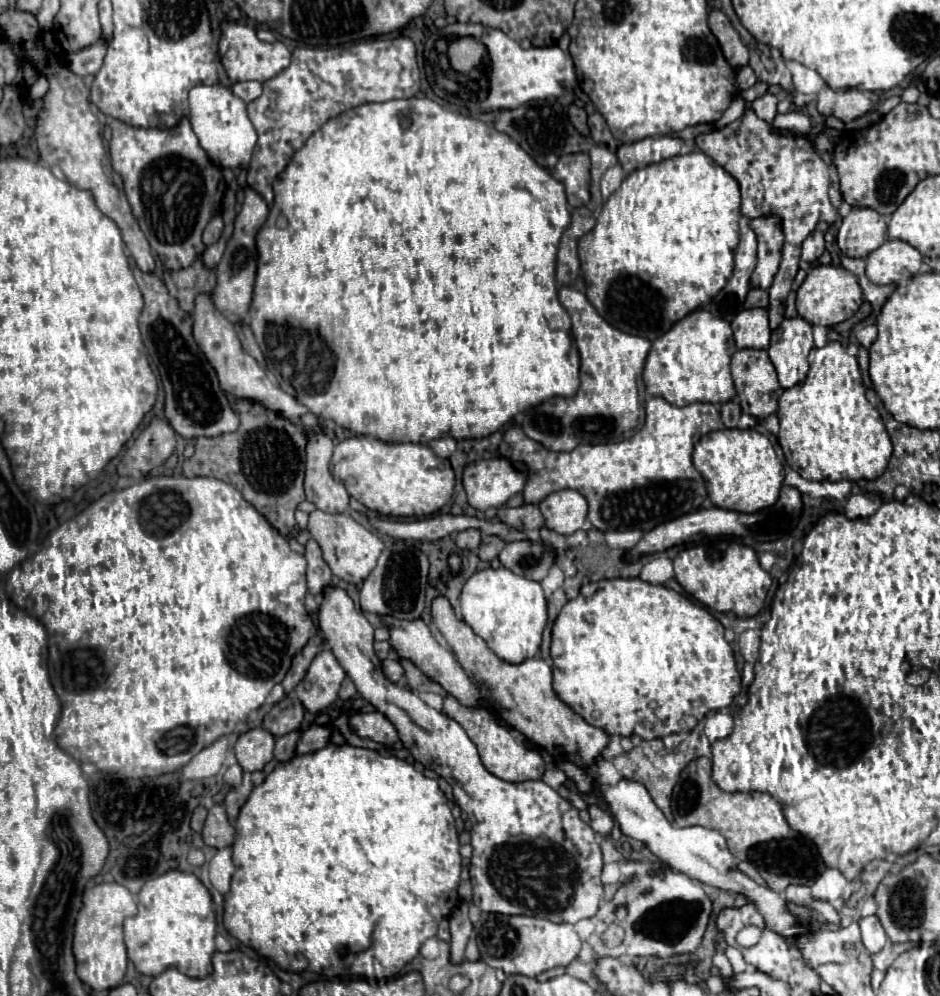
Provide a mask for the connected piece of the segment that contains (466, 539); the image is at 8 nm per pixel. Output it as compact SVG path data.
M463 530L463 532L459 532L457 536L455 536L455 544L461 548L461 550L471 550L471 552L475 552L477 548L479 548L479 544L481 544L481 532L477 532L477 530Z

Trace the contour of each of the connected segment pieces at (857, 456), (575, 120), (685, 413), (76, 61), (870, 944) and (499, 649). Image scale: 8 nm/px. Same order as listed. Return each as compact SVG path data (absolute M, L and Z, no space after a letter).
M829 342L823 348L813 348L809 356L809 374L805 382L787 388L779 398L779 446L785 454L787 464L799 472L805 480L831 480L831 482L859 482L859 480L875 480L879 478L889 462L893 452L889 434L885 432L885 424L879 412L865 398L865 386L859 374L857 358L849 356L839 342Z
M571 104L569 106L569 120L571 120L571 124L577 128L577 132L581 134L581 136L589 136L589 126L587 126L587 112L583 110L583 108L579 108L579 106L575 106L575 104Z
M649 398L645 404L647 424L629 440L615 442L615 444L595 444L595 446L577 446L571 452L549 452L539 446L535 440L529 440L519 426L511 426L503 434L501 442L501 456L509 460L523 460L527 466L527 484L523 488L523 496L527 504L537 504L549 492L573 488L581 492L589 504L587 520L593 528L607 532L607 530L653 530L657 524L669 522L677 516L693 512L701 506L707 498L705 482L701 474L691 466L693 446L703 434L719 430L721 418L719 410L713 404L689 404L683 408L671 406L663 398Z
M101 36L95 44L79 50L79 52L73 52L67 56L67 66L77 74L77 76L87 76L87 74L95 74L101 64L103 64L103 58L105 58L105 48L107 40Z
M867 916L859 924L861 924L861 936L863 936L865 948L869 950L869 954L877 954L887 942L887 934L881 922L877 920L877 916Z
M485 568L475 572L461 592L461 616L501 660L519 664L533 658L541 646L541 632L547 624L547 602L539 582L517 576L507 568Z

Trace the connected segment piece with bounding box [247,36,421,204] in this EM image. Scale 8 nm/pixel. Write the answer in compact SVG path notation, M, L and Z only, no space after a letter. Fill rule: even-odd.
M397 36L391 40L361 40L353 44L351 48L295 48L291 56L291 64L279 72L275 78L263 82L263 94L261 98L247 104L249 118L259 134L259 140L255 144L255 156L251 160L249 172L247 172L247 184L263 196L267 204L273 202L273 190L271 184L277 178L277 174L285 168L285 164L291 160L293 152L305 144L305 140L321 128L329 118L367 102L387 102L395 98L411 98L417 94L421 86L421 76L417 68L415 58L415 44L407 36Z

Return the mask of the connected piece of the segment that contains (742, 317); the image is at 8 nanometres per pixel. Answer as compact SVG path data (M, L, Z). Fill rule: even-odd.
M763 308L743 310L733 318L731 328L737 348L757 348L757 350L769 348L771 330L767 320L767 310Z

